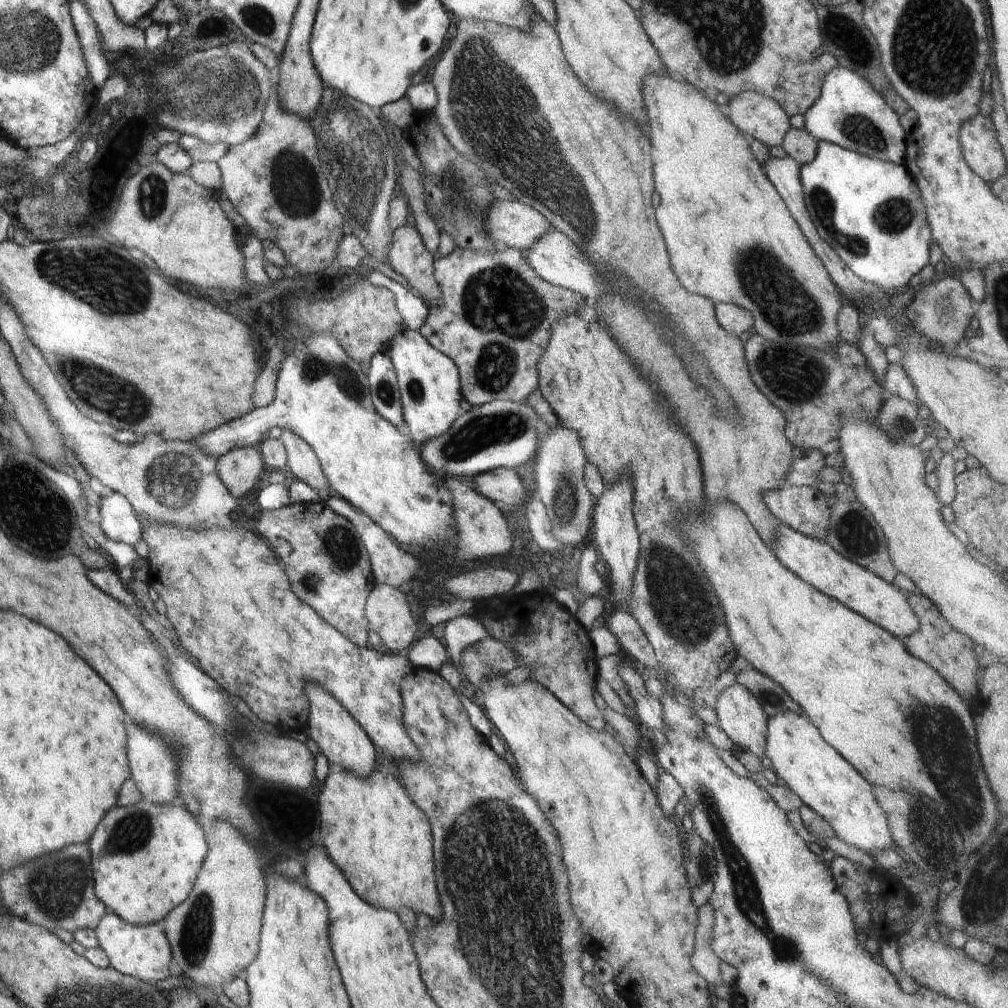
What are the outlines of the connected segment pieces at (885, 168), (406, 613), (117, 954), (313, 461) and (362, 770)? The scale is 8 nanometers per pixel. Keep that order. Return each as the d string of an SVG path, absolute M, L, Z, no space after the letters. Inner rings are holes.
M817 141L817 155L812 162L801 165L800 169L801 181L803 182L803 193L806 208L808 209L810 218L817 228L820 238L829 244L836 254L846 262L846 266L850 266L850 270L861 278L865 283L873 284L878 292L885 293L892 297L898 290L905 290L908 288L908 282L914 274L918 274L926 264L928 264L930 243L933 238L931 235L930 225L927 222L927 212L921 199L921 192L917 182L909 173L909 170L904 164L897 165L890 161L881 161L878 159L870 158L869 156L858 154L857 152L842 148L837 144L828 141Z
M376 583L365 604L370 630L393 650L408 650L417 638L418 628L402 591L392 585Z
M108 911L94 929L112 968L122 974L136 977L147 983L156 983L171 976L174 971L173 954L166 933L157 925L131 925L116 913Z
M282 429L279 439L287 450L286 471L295 480L301 480L311 486L322 502L326 502L332 496L333 490L312 447L288 429Z
M314 684L308 686L306 694L310 698L310 722L308 722L308 730L306 730L307 736L320 746L322 754L330 762L340 764L346 770L354 770L356 776L370 776L370 772L374 772L374 766L376 766L376 756L374 755L376 750L370 738L366 736L366 732L362 732L358 722L348 714L348 710L342 704L338 700L334 700L320 686L314 686Z

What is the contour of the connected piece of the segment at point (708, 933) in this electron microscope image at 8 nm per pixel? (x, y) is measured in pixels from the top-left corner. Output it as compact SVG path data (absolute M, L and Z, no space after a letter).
M709 903L698 908L697 916L700 916L700 928L696 932L696 946L692 954L692 966L694 970L708 982L711 990L722 982L720 975L721 960L711 947L713 939L713 911Z

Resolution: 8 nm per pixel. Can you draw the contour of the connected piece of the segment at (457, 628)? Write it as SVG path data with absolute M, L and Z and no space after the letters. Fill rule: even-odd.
M463 615L449 620L445 625L445 638L448 652L451 660L456 663L460 669L460 654L468 646L477 643L488 637L488 631L478 617L476 620L470 616Z

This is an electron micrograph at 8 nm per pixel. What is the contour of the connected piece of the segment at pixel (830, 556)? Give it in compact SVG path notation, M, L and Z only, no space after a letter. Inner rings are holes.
M782 522L779 526L778 538L772 550L778 556L778 560L786 564L790 572L800 576L802 580L806 580L826 596L834 598L875 625L881 626L901 641L919 631L921 626L918 617L908 604L907 593L867 568L848 560L830 548L826 542L807 537Z

